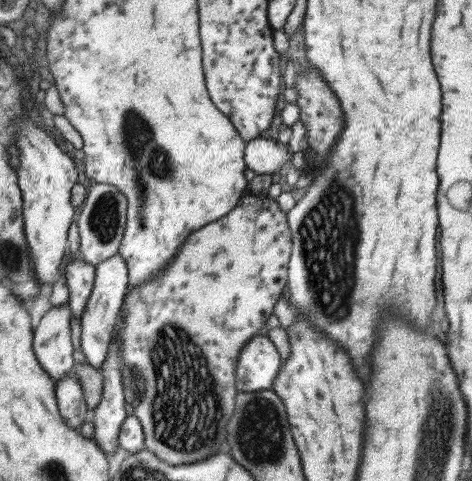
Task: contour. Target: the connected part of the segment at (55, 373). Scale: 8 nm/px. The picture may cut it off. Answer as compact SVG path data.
M68 304L52 306L47 312L43 314L37 327L32 330L32 349L41 365L43 372L51 377L53 384L59 381L61 377L70 373L71 366L73 366L73 348L71 347L71 336L69 324L71 324L71 311Z

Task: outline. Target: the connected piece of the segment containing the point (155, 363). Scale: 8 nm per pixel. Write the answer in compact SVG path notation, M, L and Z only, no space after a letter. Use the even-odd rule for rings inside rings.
M247 195L239 198L237 205L225 216L216 219L214 222L208 223L206 226L195 230L184 242L179 246L177 254L170 260L170 264L155 278L151 278L149 282L137 286L137 288L129 288L129 292L125 292L123 303L119 310L119 321L121 321L120 336L118 342L121 343L121 383L123 383L123 396L125 402L131 405L131 414L139 420L141 425L144 448L149 452L153 452L159 460L167 462L167 464L191 464L197 460L203 460L211 454L217 454L223 446L225 446L225 420L231 418L233 410L235 410L235 394L238 390L235 388L235 364L237 364L237 356L239 350L251 341L251 338L260 335L261 328L265 324L265 320L271 316L273 306L281 292L283 286L287 282L288 258L291 250L291 236L286 222L286 214L281 212L276 203L276 199L266 195Z

